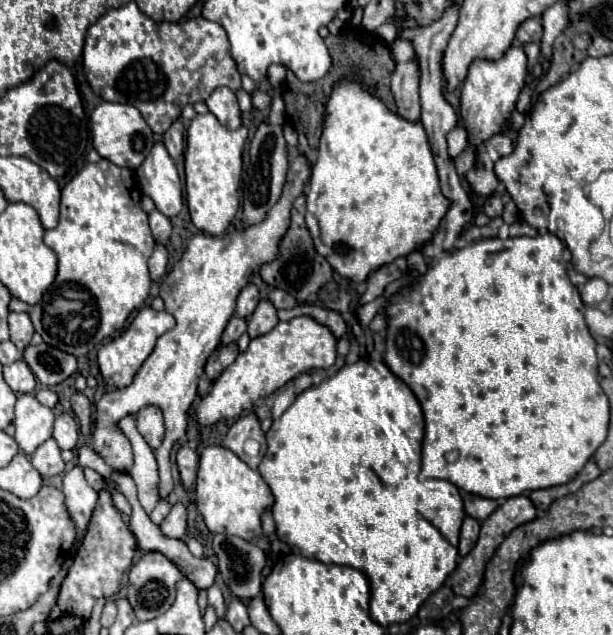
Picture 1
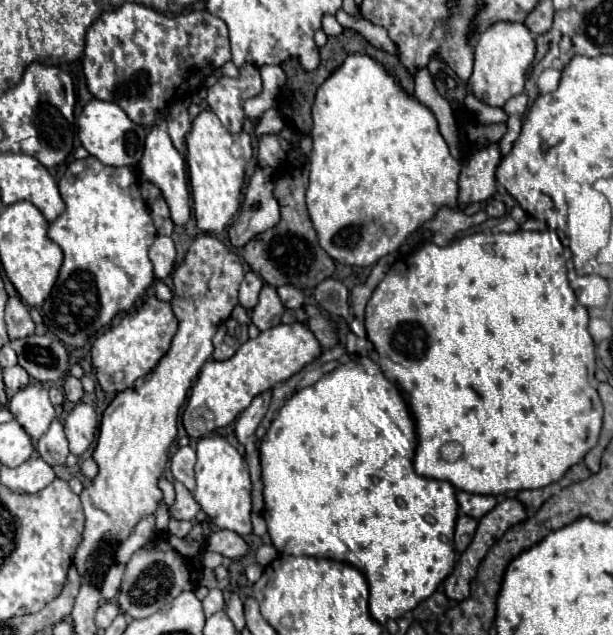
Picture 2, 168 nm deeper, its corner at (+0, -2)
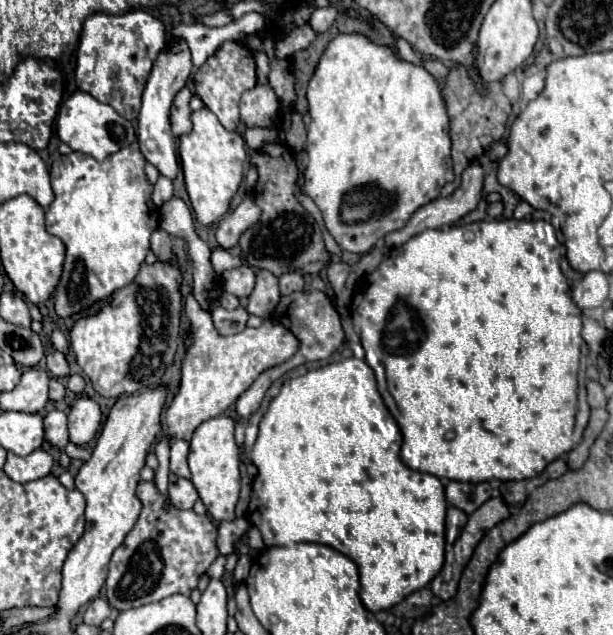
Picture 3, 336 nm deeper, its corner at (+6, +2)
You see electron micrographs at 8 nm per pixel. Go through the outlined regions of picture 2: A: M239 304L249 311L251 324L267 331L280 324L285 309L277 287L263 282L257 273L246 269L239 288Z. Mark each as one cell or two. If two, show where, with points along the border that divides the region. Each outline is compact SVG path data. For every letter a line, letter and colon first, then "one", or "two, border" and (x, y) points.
A: two, border (265, 283), (259, 290), (257, 302), (250, 312)

